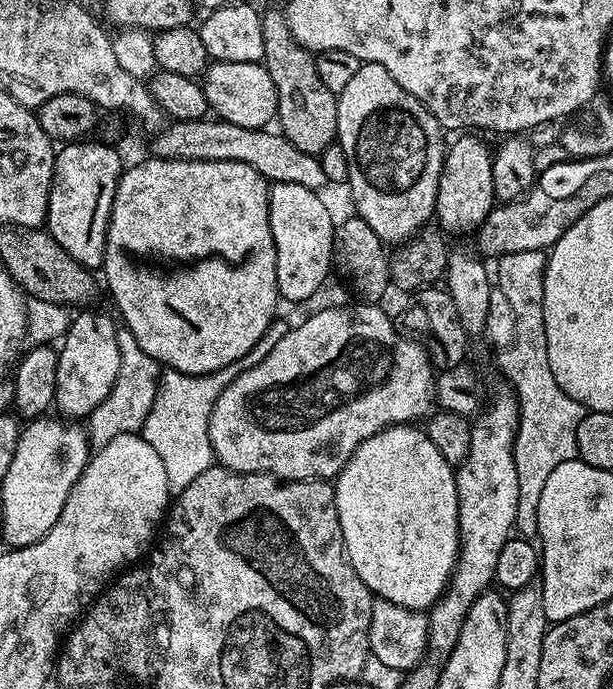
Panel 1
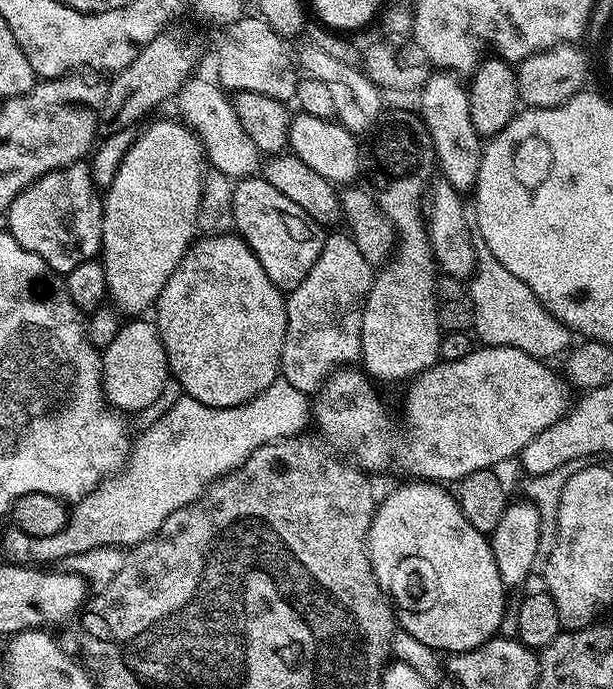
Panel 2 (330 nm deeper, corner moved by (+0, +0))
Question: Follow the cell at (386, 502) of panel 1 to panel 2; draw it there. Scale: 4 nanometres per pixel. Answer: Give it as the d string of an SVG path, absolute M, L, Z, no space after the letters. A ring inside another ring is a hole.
M408 482L412 484L404 484L401 488L396 488L389 494L385 500L379 501L376 515L372 517L372 525L368 531L368 553L372 559L372 569L376 575L377 582L384 589L389 601L394 605L394 616L398 621L399 627L403 631L408 632L418 642L422 642L426 647L430 647L437 653L455 654L457 652L469 652L478 646L482 646L486 641L493 639L499 633L500 624L506 613L504 607L504 595L506 589L502 578L498 574L498 566L494 562L494 554L492 553L492 545L489 537L485 533L474 530L474 526L470 526L470 522L466 520L466 514L462 514L457 497L452 496L448 492L443 492L441 485L436 482Z

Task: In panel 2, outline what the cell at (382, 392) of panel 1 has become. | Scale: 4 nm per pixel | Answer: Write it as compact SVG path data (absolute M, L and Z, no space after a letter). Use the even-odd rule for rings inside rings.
M476 346L466 358L436 363L415 377L413 388L408 392L408 401L404 404L408 432L399 432L384 421L384 412L376 405L373 381L360 370L338 370L329 376L323 388L315 393L310 412L314 424L320 427L319 435L329 445L337 444L332 446L353 452L355 463L369 474L392 467L409 472L412 475L409 477L420 482L459 482L483 468L495 469L496 464L511 456L512 459L519 457L527 444L546 430L546 426L554 426L563 416L569 415L573 389L557 369L556 373L542 361L510 346Z

